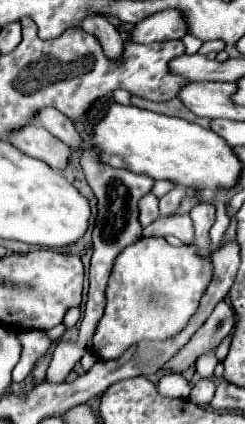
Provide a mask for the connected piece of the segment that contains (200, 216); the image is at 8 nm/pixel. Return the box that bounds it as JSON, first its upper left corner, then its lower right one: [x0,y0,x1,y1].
[191,203,215,257]

